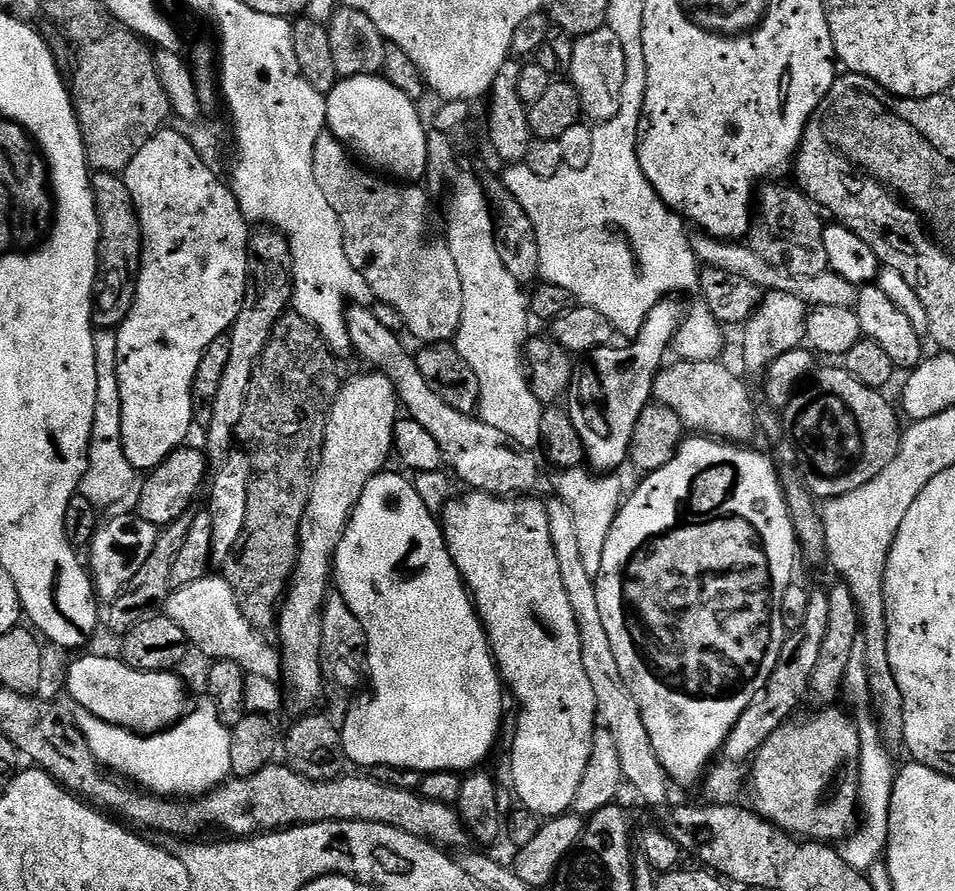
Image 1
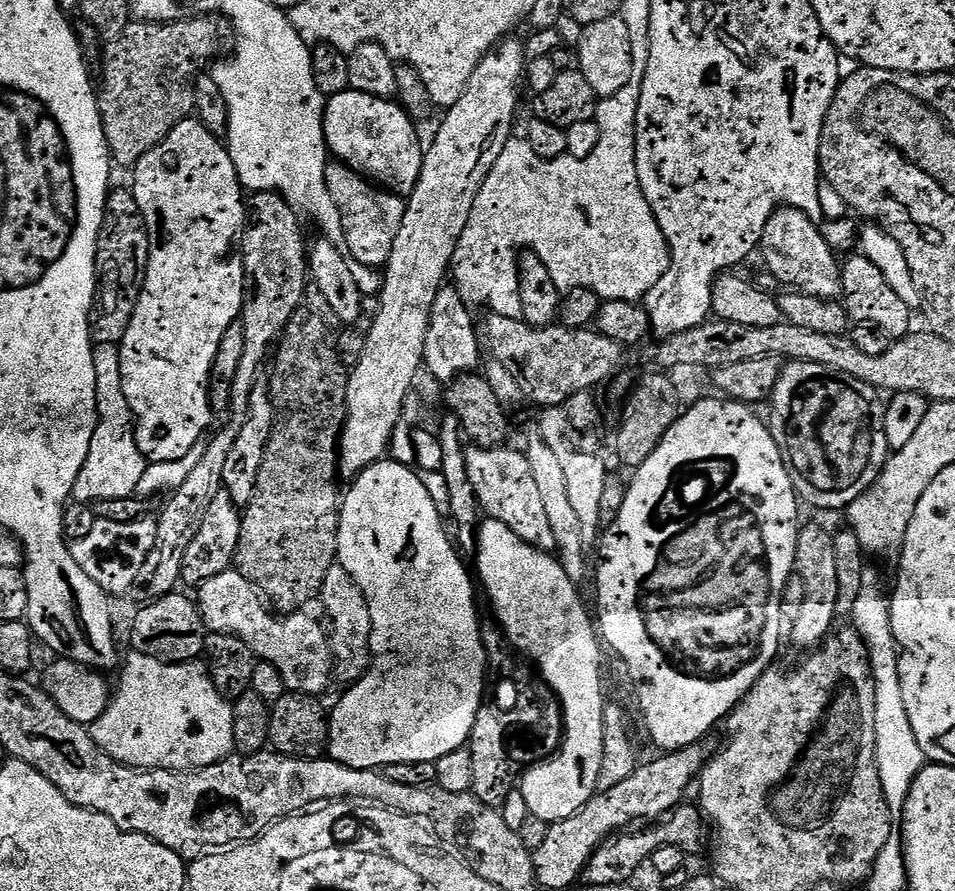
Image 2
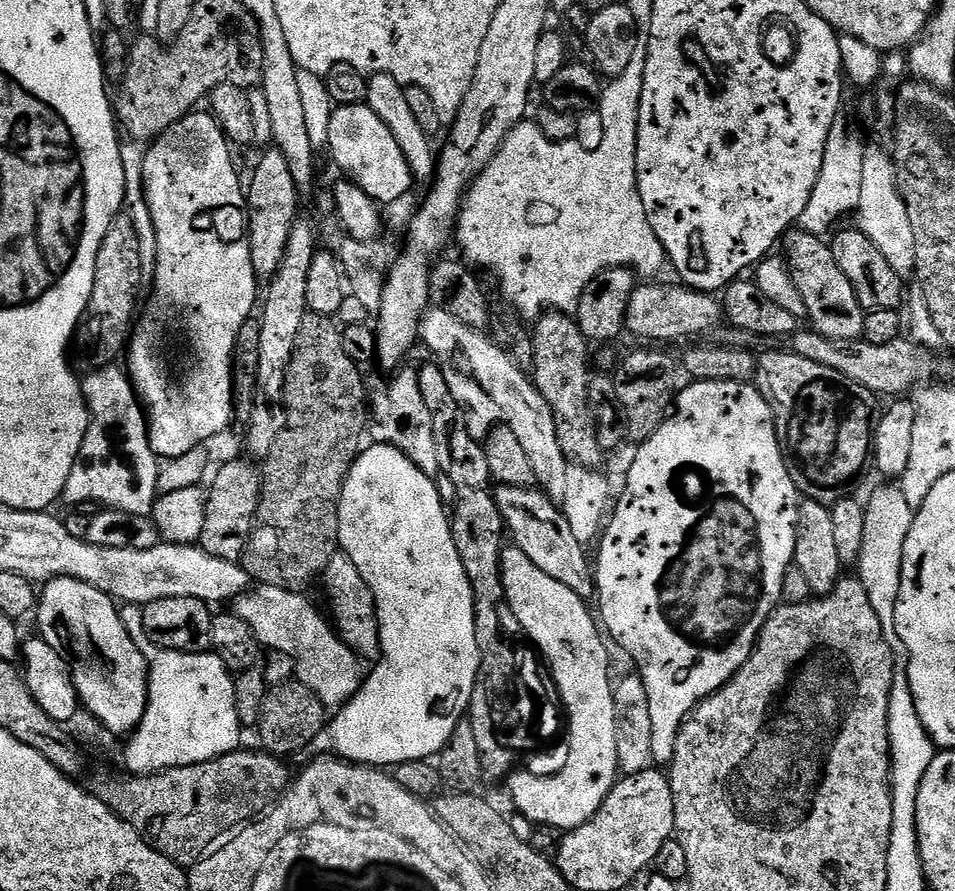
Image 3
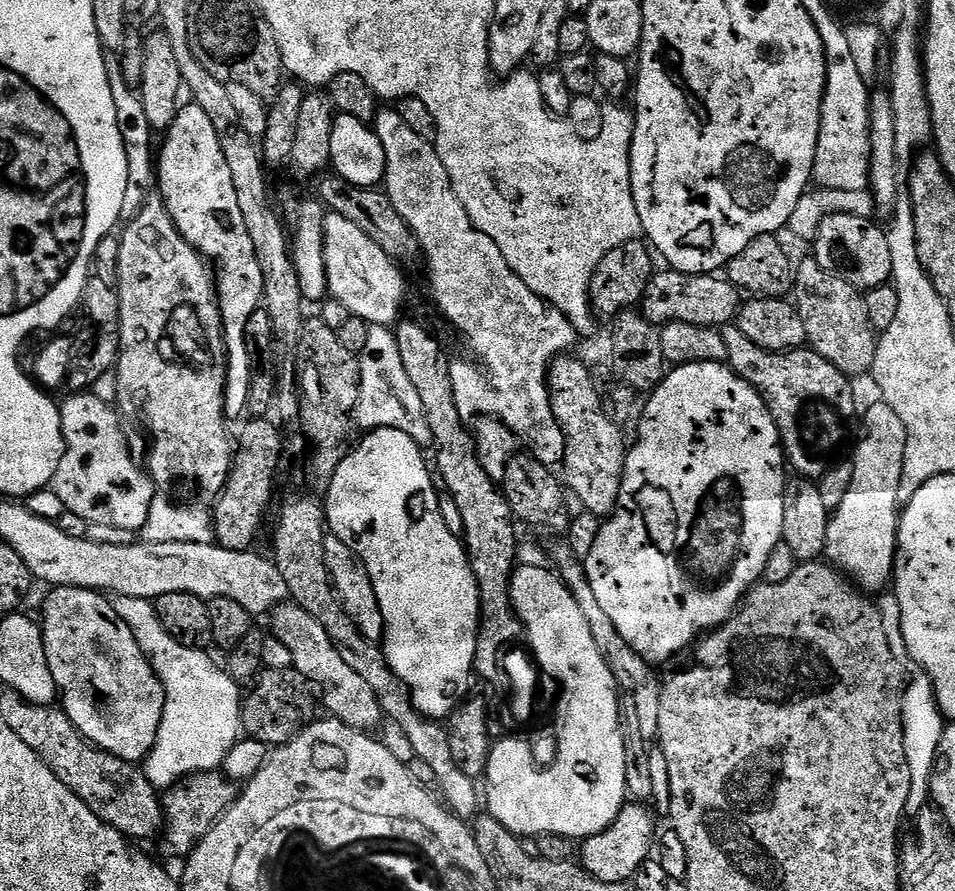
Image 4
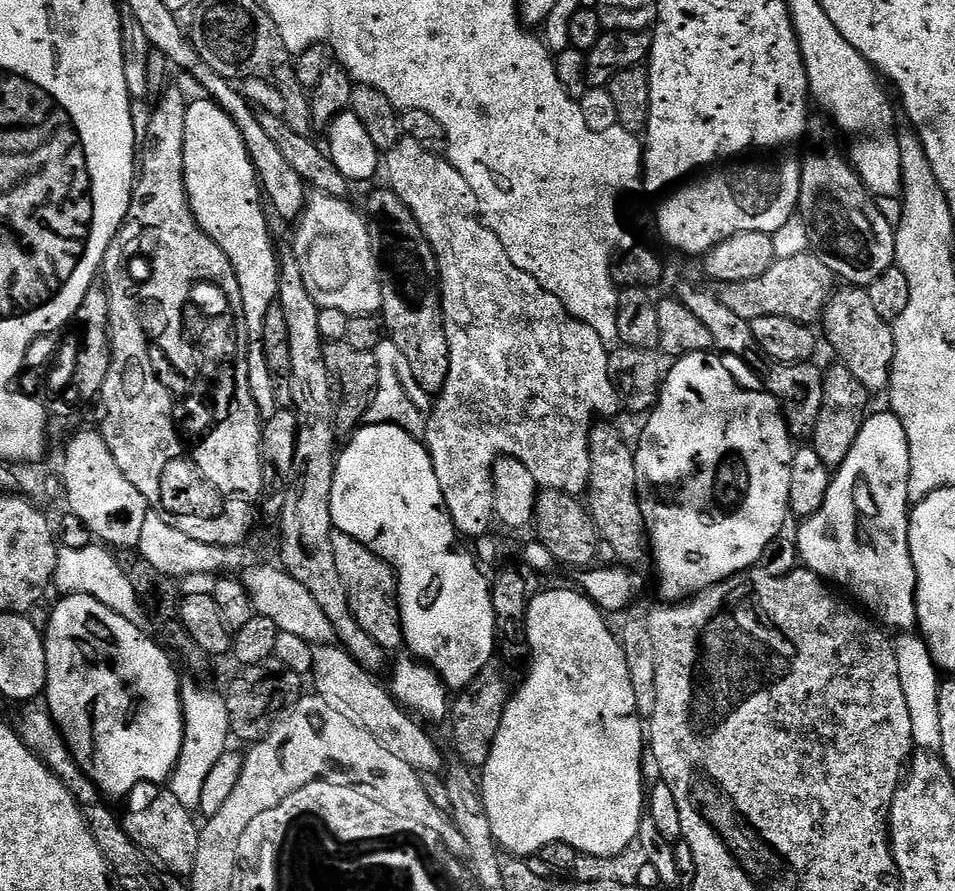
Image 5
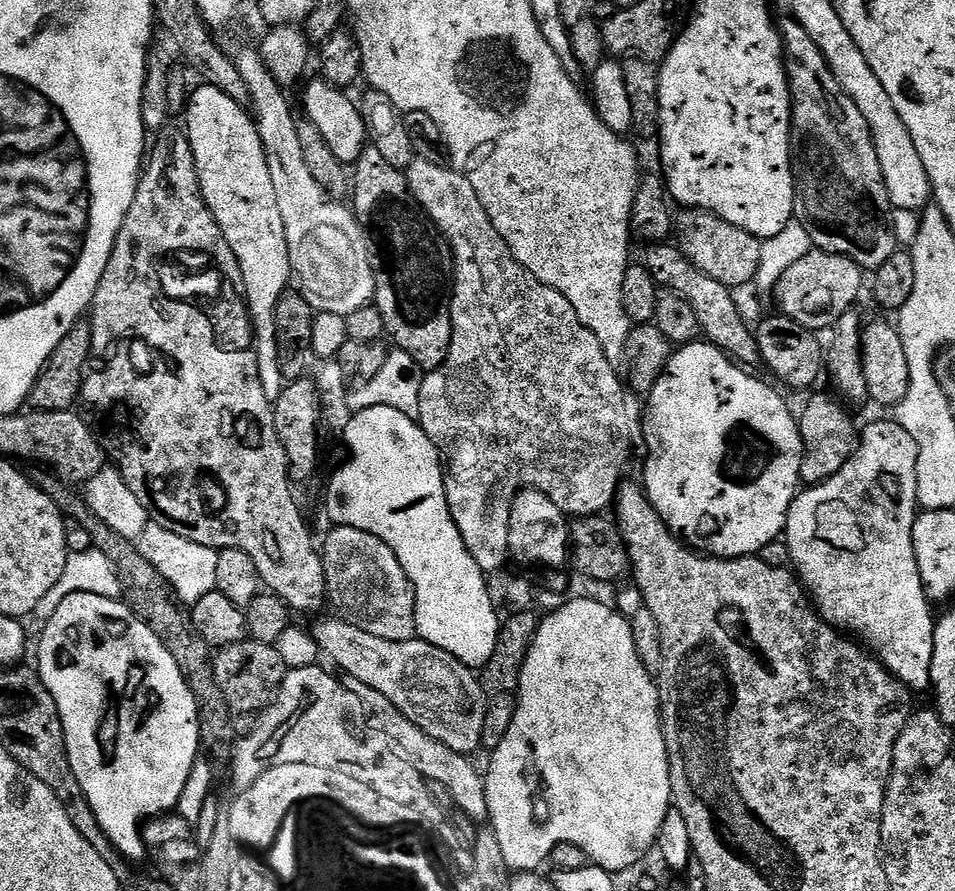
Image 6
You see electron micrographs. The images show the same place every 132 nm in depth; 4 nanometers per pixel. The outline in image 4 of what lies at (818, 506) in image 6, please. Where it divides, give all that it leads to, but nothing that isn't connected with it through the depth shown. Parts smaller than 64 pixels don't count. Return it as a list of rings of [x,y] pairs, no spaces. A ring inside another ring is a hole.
[[[875,403],[869,406],[865,416],[863,413],[862,428],[864,424],[865,436],[860,449],[859,444],[855,449],[854,478],[840,508],[831,513],[826,549],[827,559],[845,577],[851,578],[869,593],[887,584],[889,587],[894,580],[902,515],[900,492],[908,446],[908,435],[902,418],[898,418],[898,414],[894,414],[888,404]]]

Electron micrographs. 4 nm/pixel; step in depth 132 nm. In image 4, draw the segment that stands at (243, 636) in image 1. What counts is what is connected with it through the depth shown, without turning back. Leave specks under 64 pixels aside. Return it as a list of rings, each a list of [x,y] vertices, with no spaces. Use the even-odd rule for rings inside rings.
[[[285,602],[271,613],[272,632],[271,635],[282,642],[282,646],[290,649],[290,654],[294,654],[294,666],[310,682],[314,682],[317,689],[322,693],[322,704],[325,709],[329,708],[331,715],[335,719],[342,721],[346,726],[357,728],[360,732],[371,733],[372,728],[376,728],[382,721],[380,711],[380,700],[370,690],[370,685],[366,683],[366,678],[358,674],[347,664],[342,654],[334,646],[330,634],[322,630],[322,625],[306,610],[302,610],[295,602]]]

